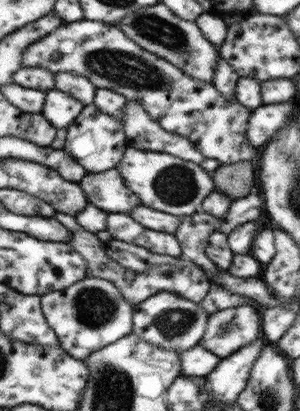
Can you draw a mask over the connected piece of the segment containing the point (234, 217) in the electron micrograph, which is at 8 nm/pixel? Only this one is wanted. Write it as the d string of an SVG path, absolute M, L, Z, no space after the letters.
M254 191L244 198L232 200L227 216L221 221L219 231L228 234L243 223L257 220L263 208L261 192Z

